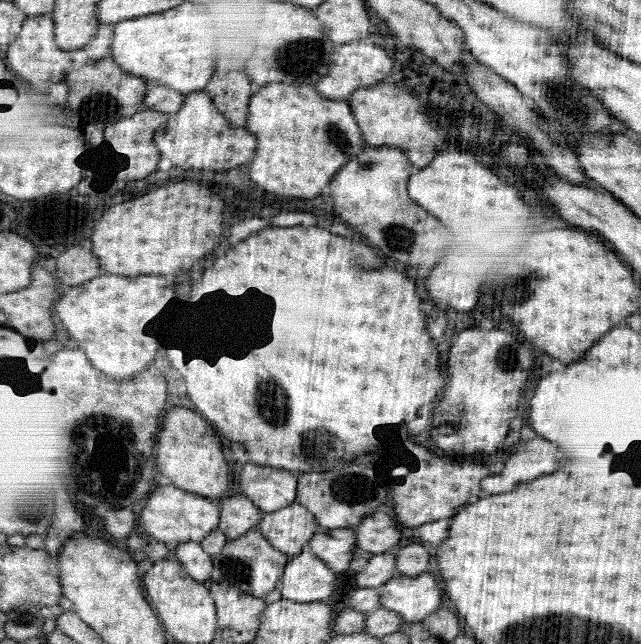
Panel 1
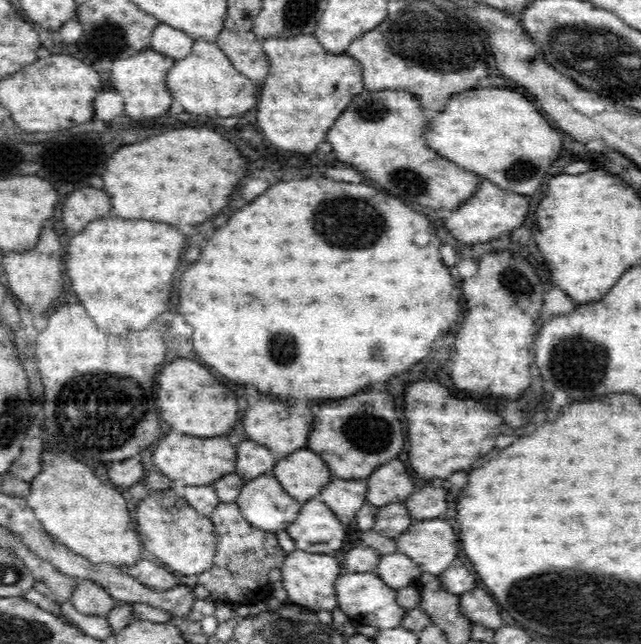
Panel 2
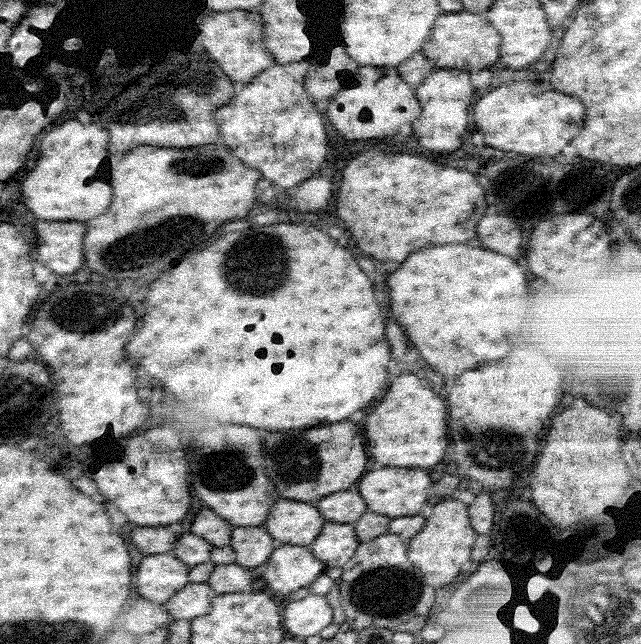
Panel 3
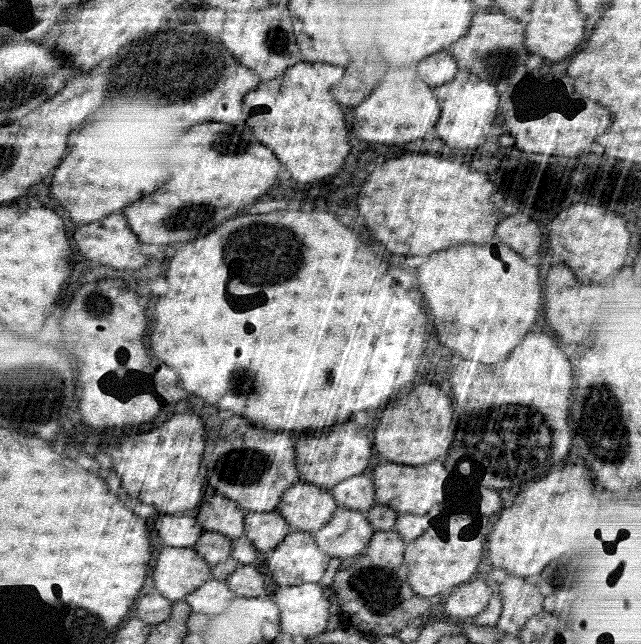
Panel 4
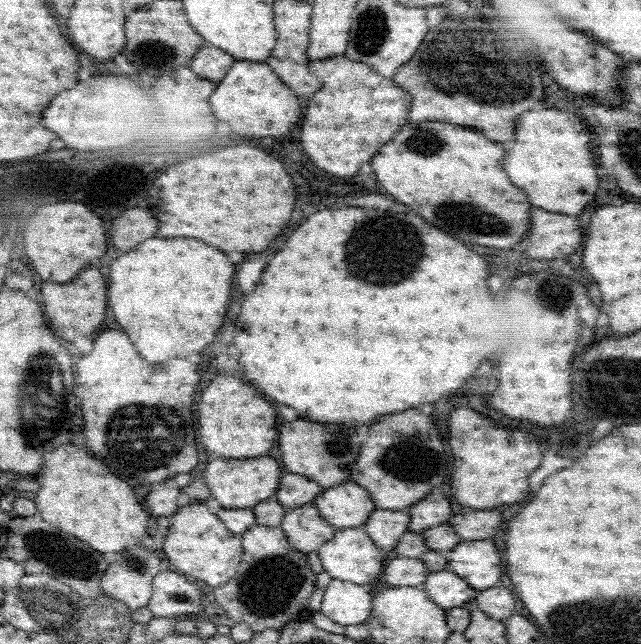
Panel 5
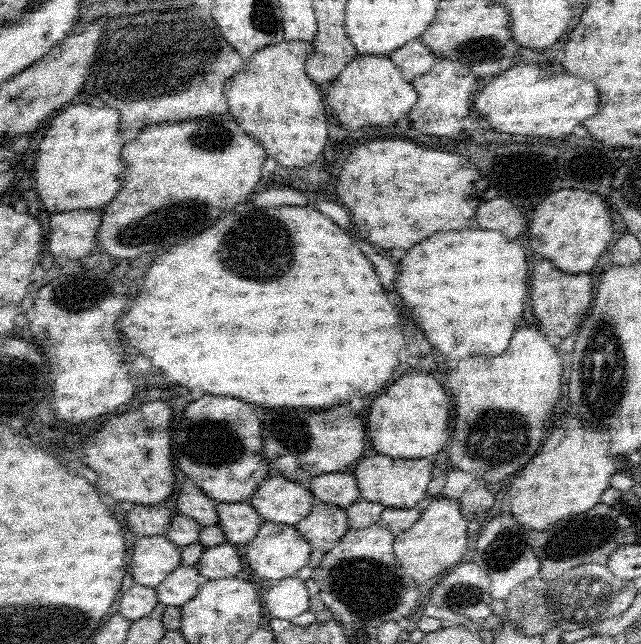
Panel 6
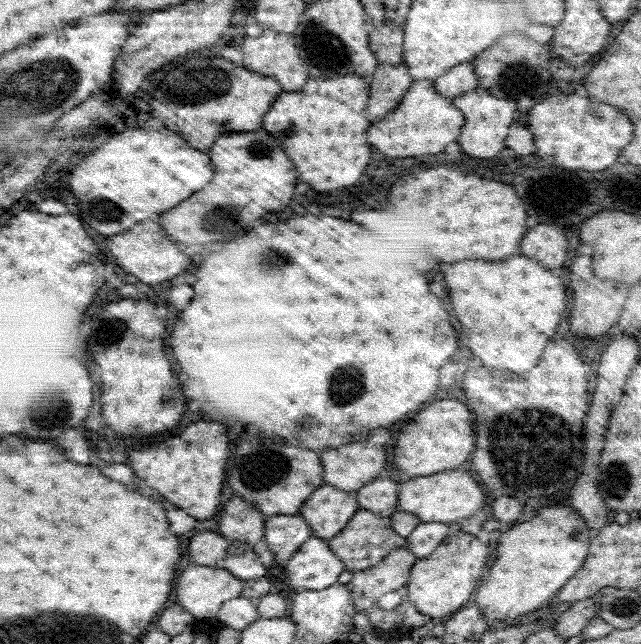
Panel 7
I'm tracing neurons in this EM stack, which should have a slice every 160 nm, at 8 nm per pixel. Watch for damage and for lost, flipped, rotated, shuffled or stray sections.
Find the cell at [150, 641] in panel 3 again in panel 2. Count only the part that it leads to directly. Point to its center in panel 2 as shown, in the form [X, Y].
[444, 609]

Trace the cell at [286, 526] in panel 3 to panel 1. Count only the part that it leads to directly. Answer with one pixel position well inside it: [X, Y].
[289, 529]

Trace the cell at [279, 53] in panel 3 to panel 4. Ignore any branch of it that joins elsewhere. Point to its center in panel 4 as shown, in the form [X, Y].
[316, 13]

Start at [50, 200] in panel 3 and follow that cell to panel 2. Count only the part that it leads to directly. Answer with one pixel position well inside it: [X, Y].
[495, 133]

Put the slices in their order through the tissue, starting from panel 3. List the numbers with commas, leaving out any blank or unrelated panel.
3, 6, 5, 4, 2, 7, 1

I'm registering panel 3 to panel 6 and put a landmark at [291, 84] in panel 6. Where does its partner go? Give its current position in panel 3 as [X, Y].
[299, 113]

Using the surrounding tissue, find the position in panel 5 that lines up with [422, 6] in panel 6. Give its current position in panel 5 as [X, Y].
[212, 5]

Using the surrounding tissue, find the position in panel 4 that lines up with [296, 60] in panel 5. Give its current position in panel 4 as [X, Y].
[344, 60]

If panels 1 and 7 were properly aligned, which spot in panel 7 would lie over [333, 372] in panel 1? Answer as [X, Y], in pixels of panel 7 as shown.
[293, 350]

